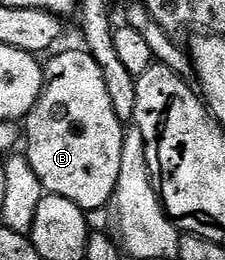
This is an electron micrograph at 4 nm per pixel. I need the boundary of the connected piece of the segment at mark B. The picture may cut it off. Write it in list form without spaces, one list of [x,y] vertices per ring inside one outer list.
[[[88,50],[64,51],[61,55],[53,54],[52,60],[46,63],[44,88],[34,105],[34,109],[23,120],[22,131],[28,134],[26,154],[30,161],[30,169],[38,173],[38,181],[42,181],[45,192],[58,197],[66,197],[66,201],[74,201],[86,213],[93,213],[99,207],[107,208],[116,193],[118,185],[118,169],[124,167],[125,124],[120,121],[110,101],[106,80],[98,61]]]

